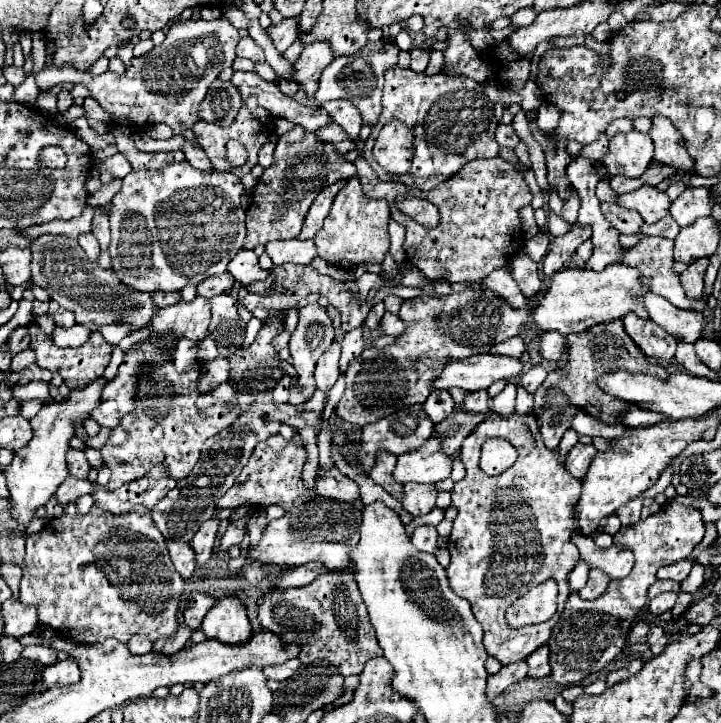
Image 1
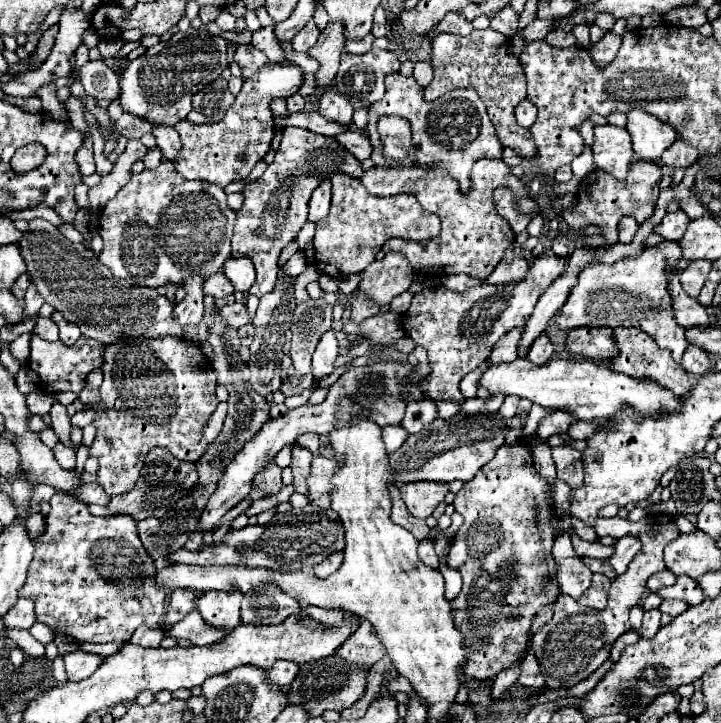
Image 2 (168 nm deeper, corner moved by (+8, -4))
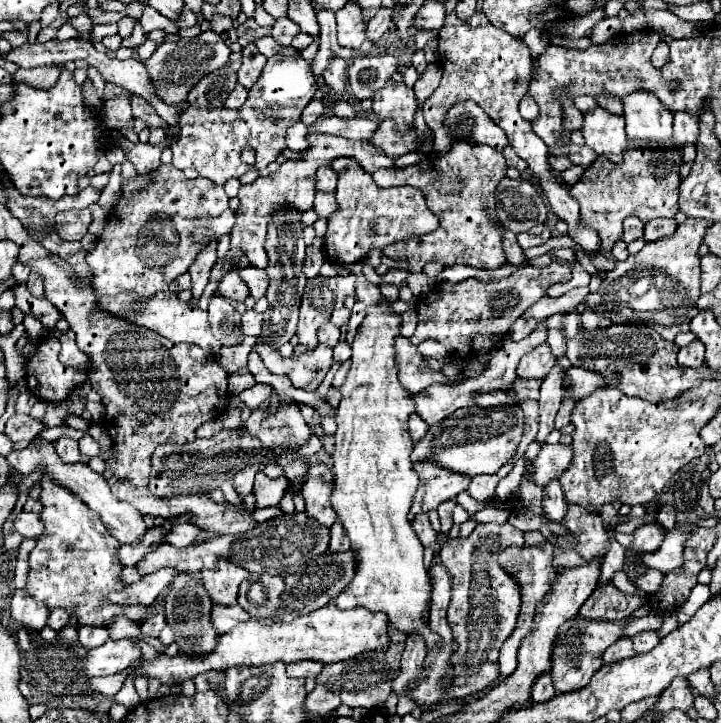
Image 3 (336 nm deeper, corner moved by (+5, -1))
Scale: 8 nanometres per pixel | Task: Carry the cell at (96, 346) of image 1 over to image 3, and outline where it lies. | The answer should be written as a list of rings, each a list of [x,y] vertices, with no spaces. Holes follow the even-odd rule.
[[[54,337],[42,339],[38,343],[38,353],[34,359],[28,361],[26,367],[26,381],[32,395],[40,397],[42,401],[60,403],[64,401],[74,387],[88,379],[88,373],[64,367],[58,361],[60,341]]]

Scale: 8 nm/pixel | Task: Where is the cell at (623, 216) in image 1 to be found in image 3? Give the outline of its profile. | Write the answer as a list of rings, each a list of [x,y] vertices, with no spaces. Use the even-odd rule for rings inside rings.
[[[628,217],[624,219],[624,241],[630,243],[630,241],[636,241],[642,237],[642,229],[644,229],[644,223],[638,219],[638,217]]]

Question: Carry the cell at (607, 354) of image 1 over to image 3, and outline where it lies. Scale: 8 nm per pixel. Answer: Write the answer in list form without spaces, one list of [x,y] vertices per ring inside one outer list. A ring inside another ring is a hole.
[[[586,309],[586,311],[582,313],[582,325],[584,325],[584,331],[598,331],[598,329],[610,327],[612,321],[606,319],[606,317],[596,315],[592,309]]]

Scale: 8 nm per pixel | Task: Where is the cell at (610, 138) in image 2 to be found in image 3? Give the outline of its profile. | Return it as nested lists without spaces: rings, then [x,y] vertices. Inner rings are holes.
[[[602,107],[584,111],[582,115],[584,115],[582,135],[586,139],[586,145],[594,149],[598,155],[610,159],[612,163],[620,163],[622,151],[628,143],[622,115],[614,115]]]

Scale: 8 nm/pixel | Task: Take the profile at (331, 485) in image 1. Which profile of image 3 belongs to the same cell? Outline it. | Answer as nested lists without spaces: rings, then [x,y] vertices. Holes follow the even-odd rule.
[[[280,397],[276,413],[274,415],[266,415],[268,411],[270,411],[270,399],[260,403],[260,407],[256,407],[252,411],[250,419],[246,421],[246,429],[248,429],[248,433],[251,435],[258,437],[264,446],[269,447],[274,455],[278,455],[276,463],[280,463],[284,467],[284,475],[300,477],[304,471],[308,471],[308,465],[306,465],[306,459],[294,459],[294,455],[310,439],[312,431],[306,425],[302,413],[294,413],[294,411],[300,411],[300,409],[298,409],[298,405],[292,399],[282,399]]]

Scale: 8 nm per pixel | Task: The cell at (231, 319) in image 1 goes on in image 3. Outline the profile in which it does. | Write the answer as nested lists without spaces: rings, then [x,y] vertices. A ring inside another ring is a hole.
[[[254,309],[244,311],[242,315],[242,333],[248,337],[258,337],[262,333],[262,315]]]

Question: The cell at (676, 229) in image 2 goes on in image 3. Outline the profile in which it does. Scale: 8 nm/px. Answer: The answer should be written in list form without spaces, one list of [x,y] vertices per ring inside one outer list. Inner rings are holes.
[[[654,219],[644,225],[644,241],[658,241],[666,235],[674,235],[676,221],[674,219]]]

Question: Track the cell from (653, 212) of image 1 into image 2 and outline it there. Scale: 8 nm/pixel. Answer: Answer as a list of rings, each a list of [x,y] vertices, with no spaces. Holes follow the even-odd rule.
[[[635,160],[631,162],[631,172],[627,176],[627,180],[615,180],[611,176],[603,176],[603,172],[591,172],[589,176],[583,178],[581,186],[579,186],[579,204],[571,210],[565,212],[565,222],[573,228],[575,234],[569,236],[569,240],[579,240],[583,242],[583,238],[579,236],[579,230],[587,224],[597,224],[605,236],[605,244],[615,244],[617,242],[617,222],[621,220],[621,216],[633,216],[639,224],[645,222],[655,208],[655,200],[659,194],[659,182],[661,182],[661,166],[657,162],[647,162],[647,160]]]

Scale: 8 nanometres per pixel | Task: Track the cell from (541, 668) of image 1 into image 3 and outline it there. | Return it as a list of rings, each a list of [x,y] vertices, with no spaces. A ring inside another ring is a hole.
[[[550,673],[538,677],[538,681],[534,683],[534,689],[532,689],[532,701],[534,701],[534,703],[546,703],[546,701],[550,701],[554,695],[556,695],[556,689],[552,687]]]

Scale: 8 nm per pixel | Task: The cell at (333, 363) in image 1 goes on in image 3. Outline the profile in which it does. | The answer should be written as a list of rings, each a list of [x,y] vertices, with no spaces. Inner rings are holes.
[[[324,323],[320,329],[318,329],[318,339],[320,343],[328,345],[328,347],[334,347],[338,343],[338,337],[340,337],[340,331],[336,329],[334,323]]]

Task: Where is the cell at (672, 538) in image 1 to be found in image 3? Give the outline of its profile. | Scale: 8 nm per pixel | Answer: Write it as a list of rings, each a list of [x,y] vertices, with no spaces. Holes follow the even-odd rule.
[[[576,617],[574,621],[568,621],[562,625],[558,641],[554,645],[554,661],[552,661],[552,681],[554,689],[560,693],[570,693],[586,687],[592,679],[592,675],[602,667],[602,653],[606,647],[610,647],[614,641],[618,641],[622,635],[638,635],[642,631],[658,631],[662,623],[656,623],[656,617],[642,617],[634,621],[582,621]]]

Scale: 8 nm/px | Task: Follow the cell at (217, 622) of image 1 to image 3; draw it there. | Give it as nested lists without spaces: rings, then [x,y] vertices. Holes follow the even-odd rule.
[[[218,559],[216,569],[202,569],[202,583],[210,593],[214,605],[234,605],[238,597],[238,585],[248,579],[250,573],[228,559]]]

